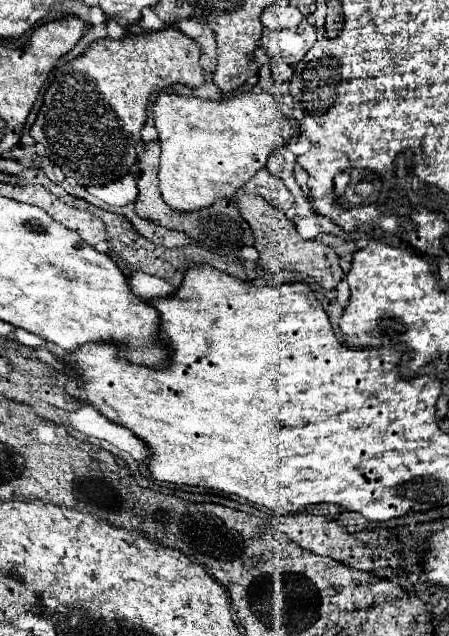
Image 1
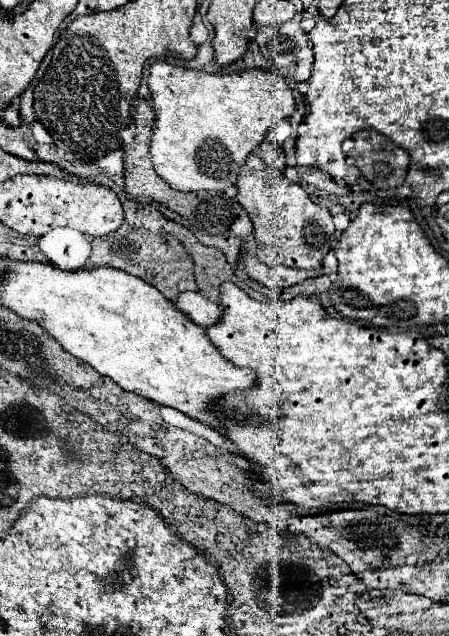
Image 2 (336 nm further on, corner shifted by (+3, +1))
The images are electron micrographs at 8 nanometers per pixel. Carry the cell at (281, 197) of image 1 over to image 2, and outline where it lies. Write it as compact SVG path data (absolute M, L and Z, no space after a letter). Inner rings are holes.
M263 139L261 145L253 153L259 155L267 165L271 165L271 167L275 167L279 171L285 171L285 167L287 167L285 165L285 151L283 151L283 147L271 143L269 139Z

